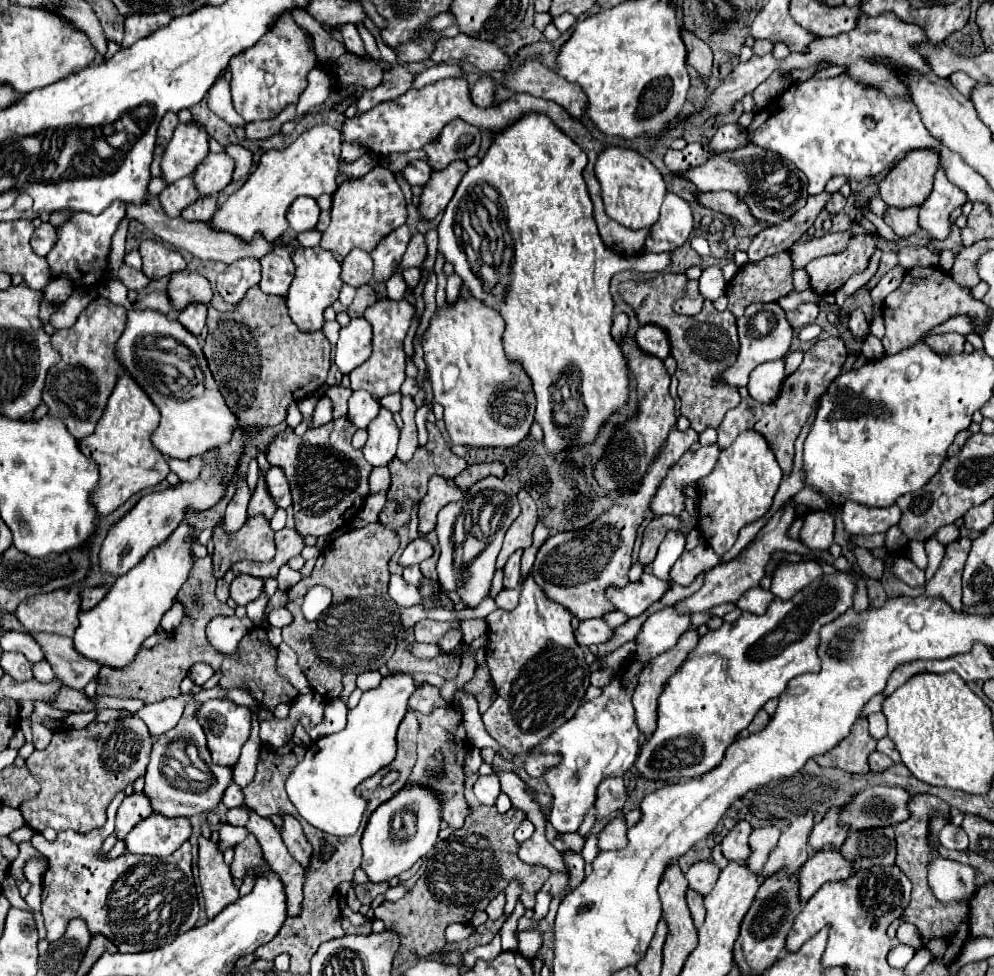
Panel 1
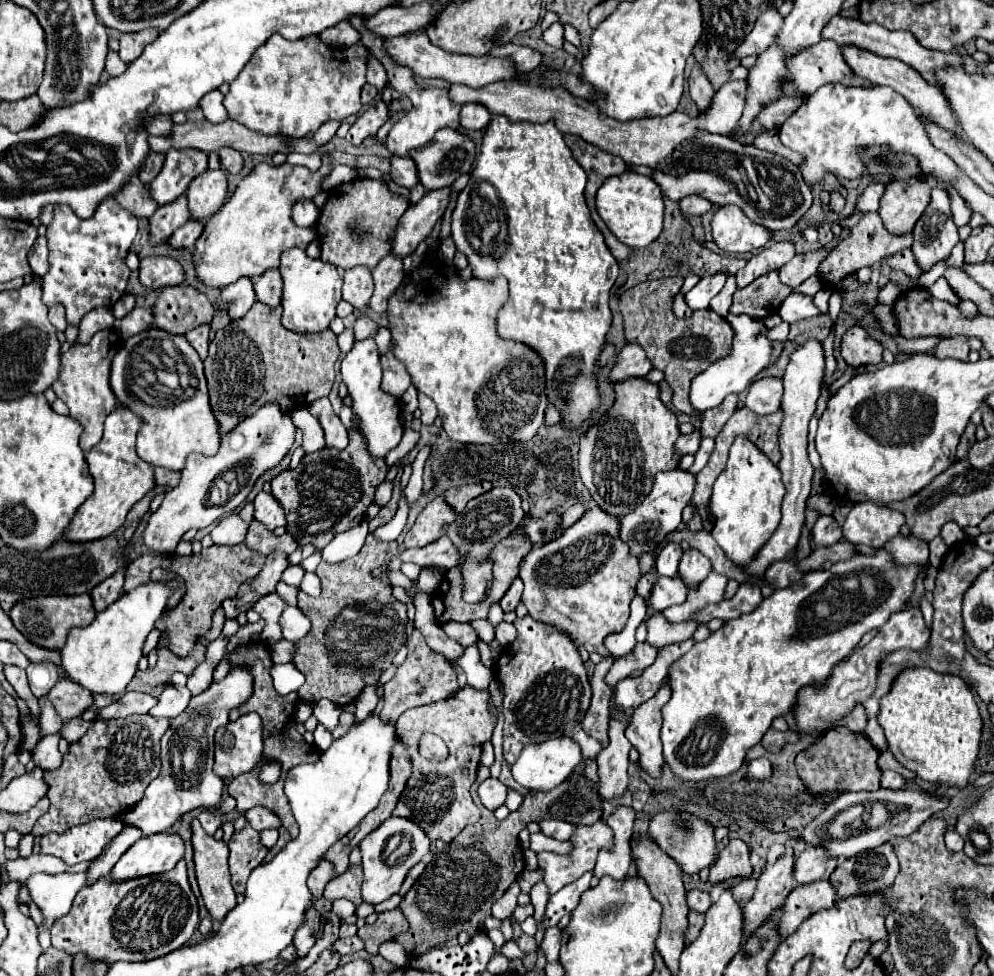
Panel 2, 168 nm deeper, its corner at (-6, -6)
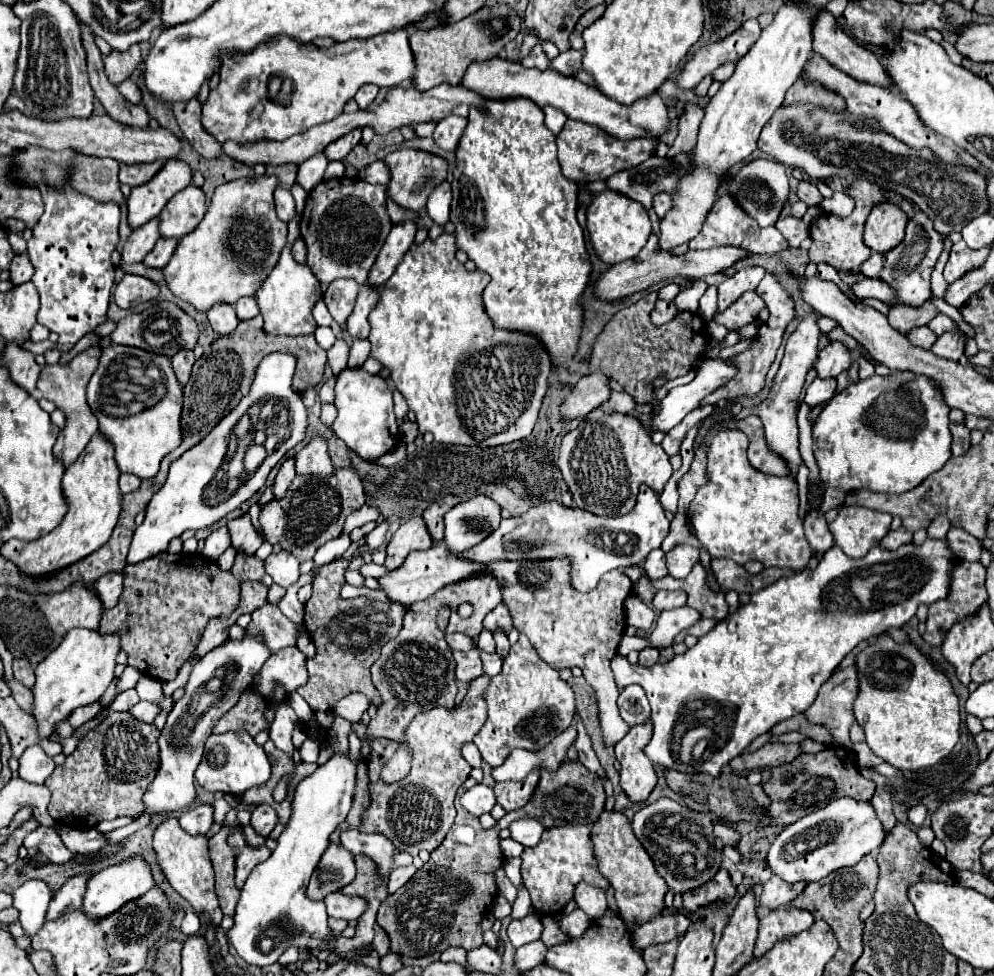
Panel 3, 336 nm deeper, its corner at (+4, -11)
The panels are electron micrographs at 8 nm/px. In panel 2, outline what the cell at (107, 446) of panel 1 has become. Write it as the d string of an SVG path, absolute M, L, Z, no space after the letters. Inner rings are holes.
M117 406L107 416L101 442L93 446L93 450L87 454L87 466L89 474L93 476L95 490L83 502L83 506L77 508L73 524L69 526L69 530L65 530L63 538L71 542L91 542L113 534L125 522L125 516L131 510L131 506L139 502L149 490L153 490L155 486L153 466L143 462L135 452L135 434L139 426L141 418L137 418L137 414L121 406Z

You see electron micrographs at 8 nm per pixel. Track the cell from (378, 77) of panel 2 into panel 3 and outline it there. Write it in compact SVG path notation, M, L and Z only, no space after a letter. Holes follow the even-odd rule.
M367 83L367 85L363 85L363 87L357 91L355 101L359 103L359 107L361 107L361 109L365 109L365 107L367 107L375 97L377 97L377 93L379 93L379 87L375 87L375 85Z

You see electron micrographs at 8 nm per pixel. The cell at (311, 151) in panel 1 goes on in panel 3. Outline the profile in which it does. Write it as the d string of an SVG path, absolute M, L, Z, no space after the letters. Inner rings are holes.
M261 175L235 179L215 189L203 221L179 239L175 255L163 269L173 295L193 303L199 311L207 311L213 303L235 303L241 297L255 295L287 245L289 231L279 227L273 203L277 185L277 177Z

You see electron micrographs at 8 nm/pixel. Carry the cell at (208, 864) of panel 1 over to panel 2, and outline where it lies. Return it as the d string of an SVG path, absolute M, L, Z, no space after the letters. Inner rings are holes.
M191 820L191 844L193 844L193 862L195 862L195 876L197 876L197 884L201 890L201 898L205 902L205 908L209 910L213 920L223 920L227 916L229 910L235 908L237 898L231 886L231 876L229 876L229 866L227 866L227 844L223 840L215 840L213 836L205 834L205 830L201 828L199 820Z

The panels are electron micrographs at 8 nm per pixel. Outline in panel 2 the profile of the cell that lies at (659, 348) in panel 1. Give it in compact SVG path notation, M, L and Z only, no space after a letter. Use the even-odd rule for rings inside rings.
M631 344L619 352L615 364L611 366L609 380L617 384L617 382L623 382L625 378L643 378L649 370L651 370L651 364L643 348L637 344Z

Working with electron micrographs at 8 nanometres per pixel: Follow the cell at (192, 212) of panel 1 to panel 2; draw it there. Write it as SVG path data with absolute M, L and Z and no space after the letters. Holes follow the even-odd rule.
M189 220L189 222L185 222L177 232L173 232L173 234L169 236L167 244L169 244L171 248L177 248L177 250L181 250L181 248L191 250L193 244L197 242L197 238L201 236L201 232L203 232L203 224L201 224L199 220Z

